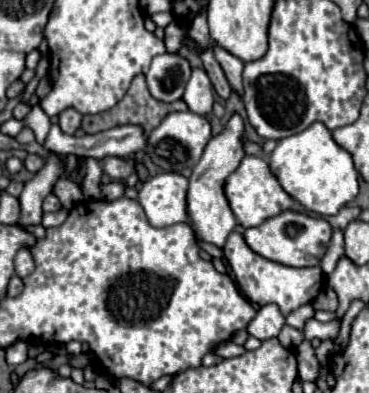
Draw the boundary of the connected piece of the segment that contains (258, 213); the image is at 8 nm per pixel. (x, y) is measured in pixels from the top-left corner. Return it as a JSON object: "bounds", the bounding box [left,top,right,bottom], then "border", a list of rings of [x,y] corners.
{"bounds":[224,155,292,229],"border":[[[246,155],[238,169],[226,179],[224,183],[224,193],[226,193],[226,199],[230,203],[230,209],[238,221],[238,225],[242,225],[244,229],[248,227],[256,227],[260,225],[262,221],[266,221],[268,217],[274,217],[282,211],[288,211],[292,207],[292,199],[290,195],[286,195],[286,191],[282,191],[278,179],[272,175],[270,171],[270,165],[266,163],[266,159],[262,157],[252,157],[252,155]]]}

